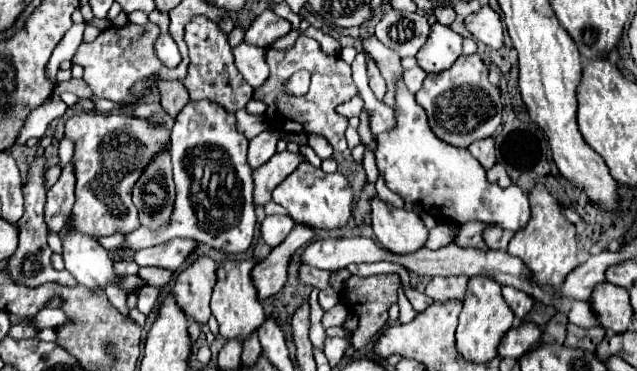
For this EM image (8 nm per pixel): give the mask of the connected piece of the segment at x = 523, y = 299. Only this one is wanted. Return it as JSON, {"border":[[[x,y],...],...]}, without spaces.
{"border":[[[502,287],[502,295],[518,319],[524,319],[534,305],[534,299],[528,293],[514,287]]]}

